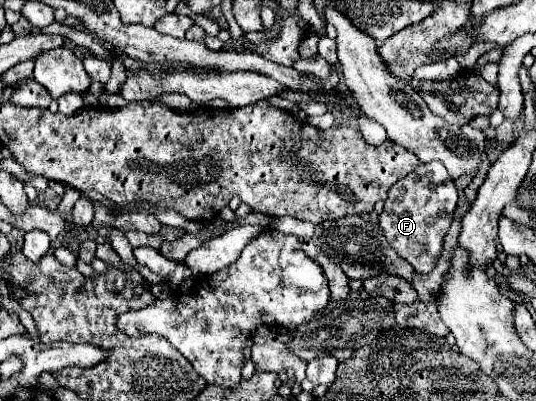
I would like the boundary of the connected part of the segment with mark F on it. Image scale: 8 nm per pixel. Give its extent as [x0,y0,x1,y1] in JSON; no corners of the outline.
[379,162,457,274]

